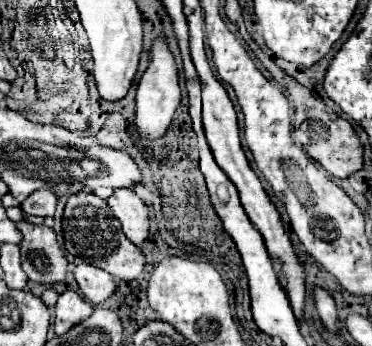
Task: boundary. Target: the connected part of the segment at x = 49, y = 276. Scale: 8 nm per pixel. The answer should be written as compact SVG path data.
M18 223L24 239L20 243L22 267L28 279L36 283L62 283L68 271L68 259L56 241L56 233L46 225Z

